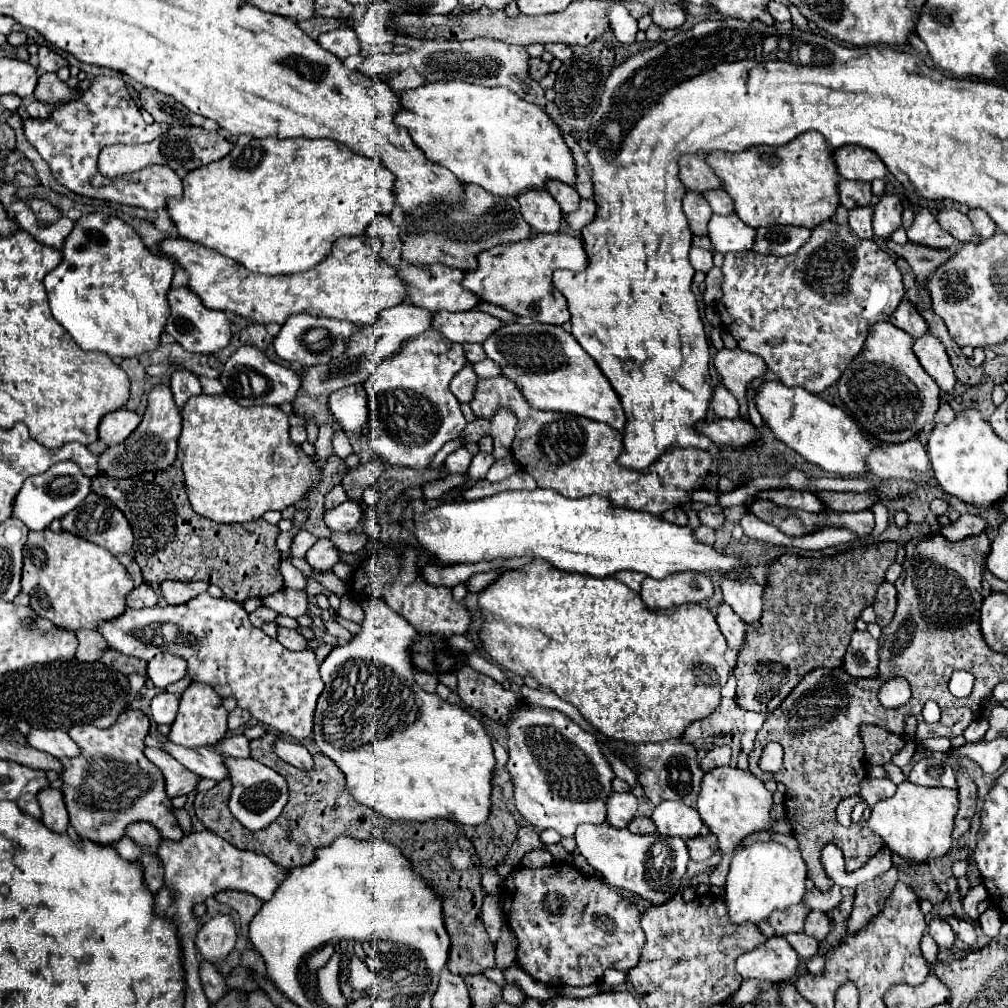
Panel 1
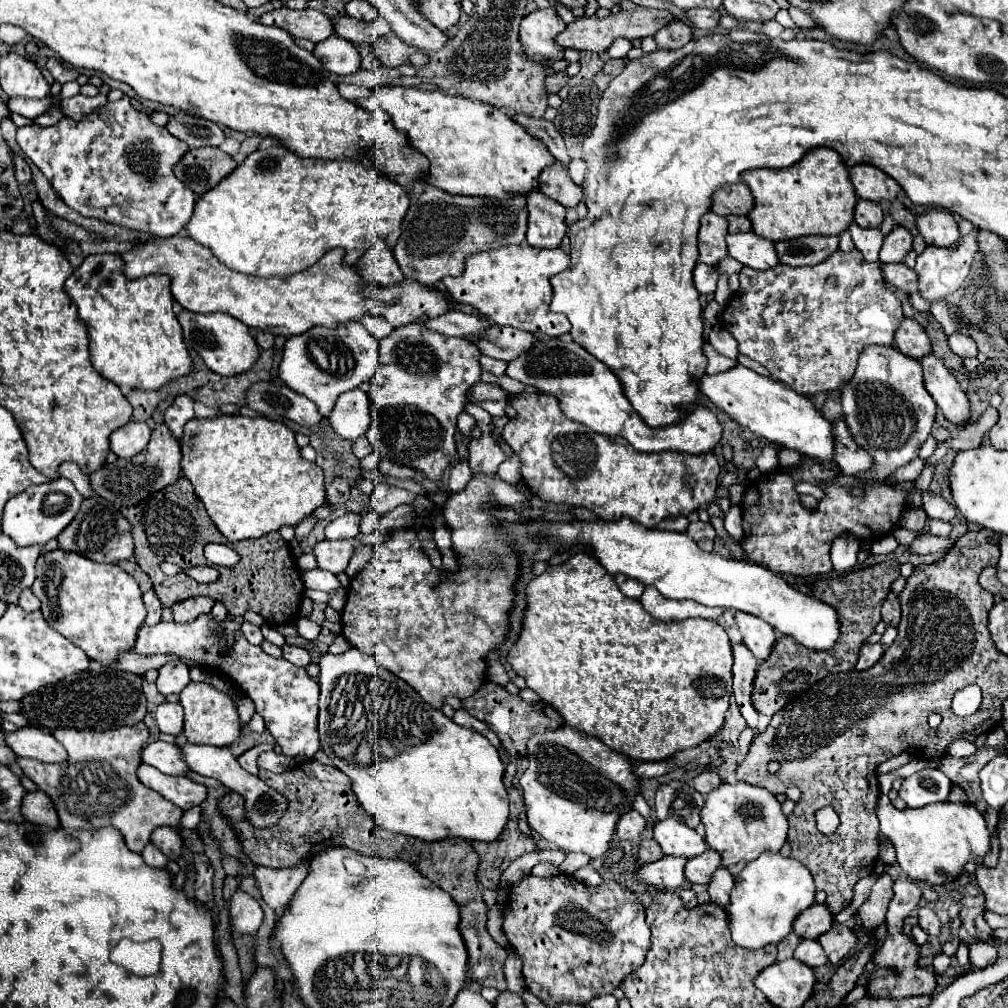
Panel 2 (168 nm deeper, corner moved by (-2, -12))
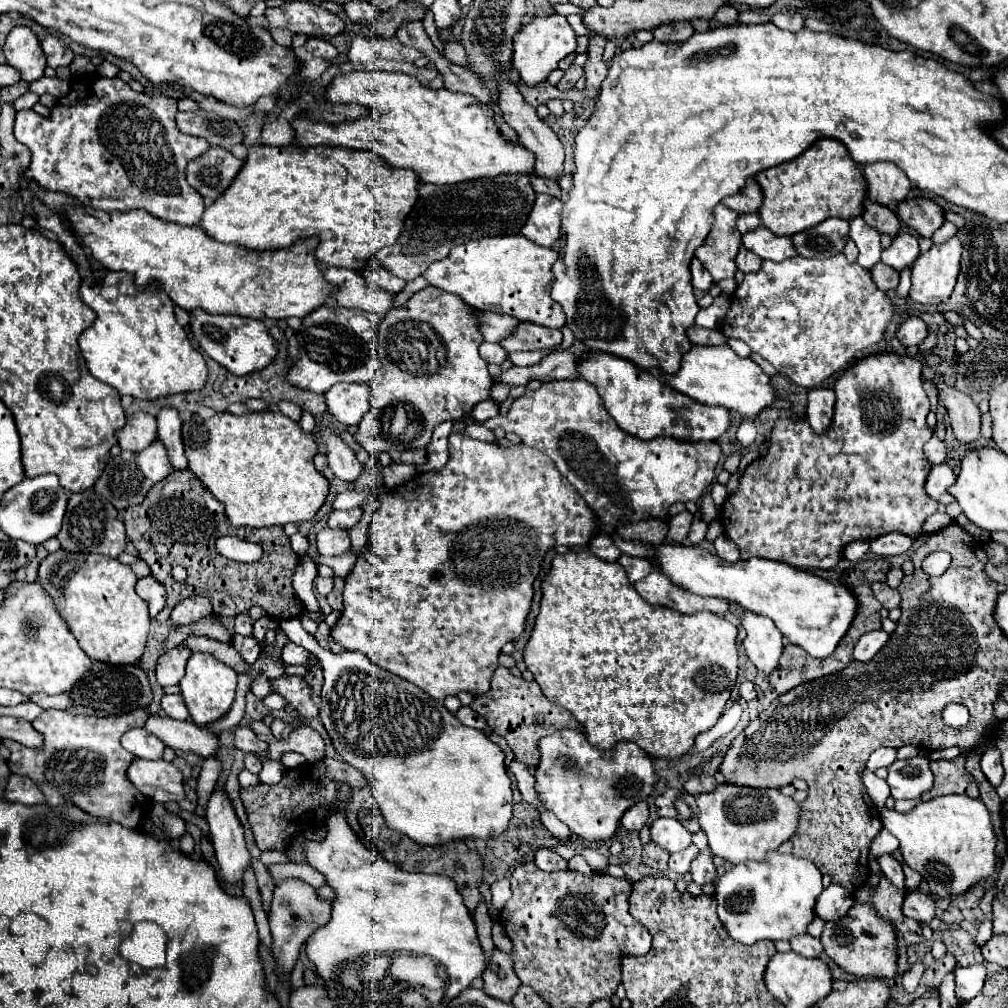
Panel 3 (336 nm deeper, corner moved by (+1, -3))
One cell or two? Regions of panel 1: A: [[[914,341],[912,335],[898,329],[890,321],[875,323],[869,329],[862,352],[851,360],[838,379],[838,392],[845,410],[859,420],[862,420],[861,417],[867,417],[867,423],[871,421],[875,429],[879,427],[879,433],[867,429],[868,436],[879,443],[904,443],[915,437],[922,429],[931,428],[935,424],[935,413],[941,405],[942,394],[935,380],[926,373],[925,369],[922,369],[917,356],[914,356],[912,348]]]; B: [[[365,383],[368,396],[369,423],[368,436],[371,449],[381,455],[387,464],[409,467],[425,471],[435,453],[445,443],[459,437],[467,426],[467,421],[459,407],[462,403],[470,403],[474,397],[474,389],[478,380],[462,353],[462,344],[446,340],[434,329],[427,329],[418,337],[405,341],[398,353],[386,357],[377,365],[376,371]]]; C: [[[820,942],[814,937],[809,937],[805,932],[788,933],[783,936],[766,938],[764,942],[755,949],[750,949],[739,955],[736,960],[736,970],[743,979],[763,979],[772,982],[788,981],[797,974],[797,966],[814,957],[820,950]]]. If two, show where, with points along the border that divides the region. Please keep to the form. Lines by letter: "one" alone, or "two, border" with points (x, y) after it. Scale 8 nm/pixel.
A: one
B: two, border (467, 364), (449, 382), (449, 390), (459, 404)
C: two, border (785, 937), (793, 949), (802, 961)

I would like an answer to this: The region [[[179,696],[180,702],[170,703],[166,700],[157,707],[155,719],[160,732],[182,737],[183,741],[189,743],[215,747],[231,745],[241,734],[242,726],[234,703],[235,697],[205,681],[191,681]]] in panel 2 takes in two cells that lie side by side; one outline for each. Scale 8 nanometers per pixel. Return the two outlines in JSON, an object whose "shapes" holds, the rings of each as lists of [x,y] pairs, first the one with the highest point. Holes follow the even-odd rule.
{"shapes":[[[[191,681],[179,696],[184,710],[184,728],[181,734],[183,741],[226,747],[235,742],[241,734],[242,726],[234,703],[235,697],[219,691],[205,681]]],[[[165,701],[159,704],[155,719],[160,732],[181,737],[184,728],[184,710],[180,702]]]]}

